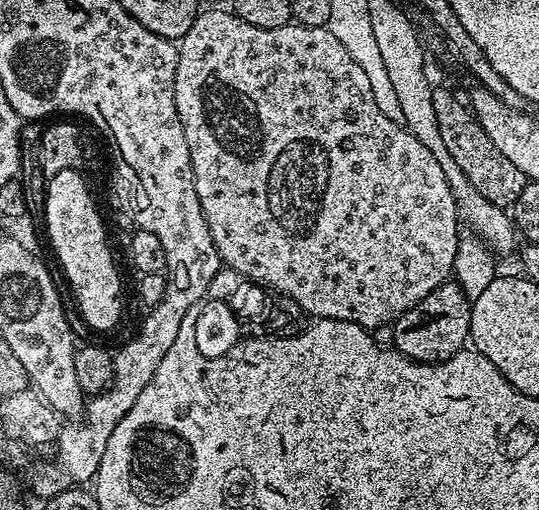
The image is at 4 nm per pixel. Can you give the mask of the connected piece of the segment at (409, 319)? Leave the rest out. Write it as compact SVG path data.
M454 280L446 281L391 323L394 328L392 346L415 362L445 362L465 349L470 338L471 315L472 304L462 288Z

